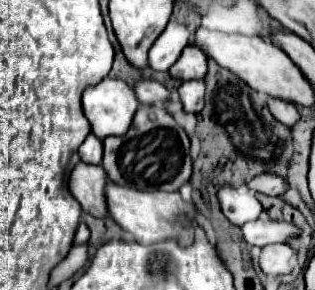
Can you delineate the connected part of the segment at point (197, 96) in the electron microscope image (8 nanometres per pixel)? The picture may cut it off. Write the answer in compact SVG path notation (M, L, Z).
M189 80L179 86L179 96L183 102L185 112L199 114L203 110L203 96L205 96L205 86L203 80Z

